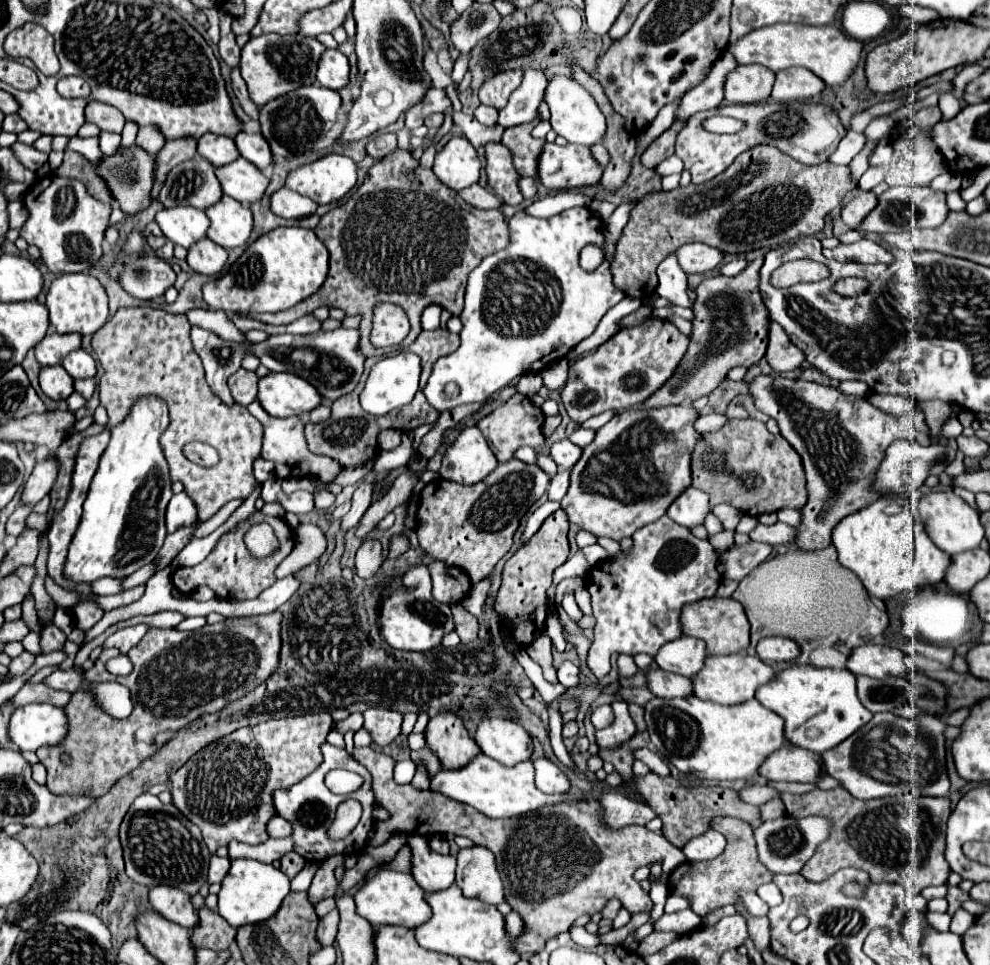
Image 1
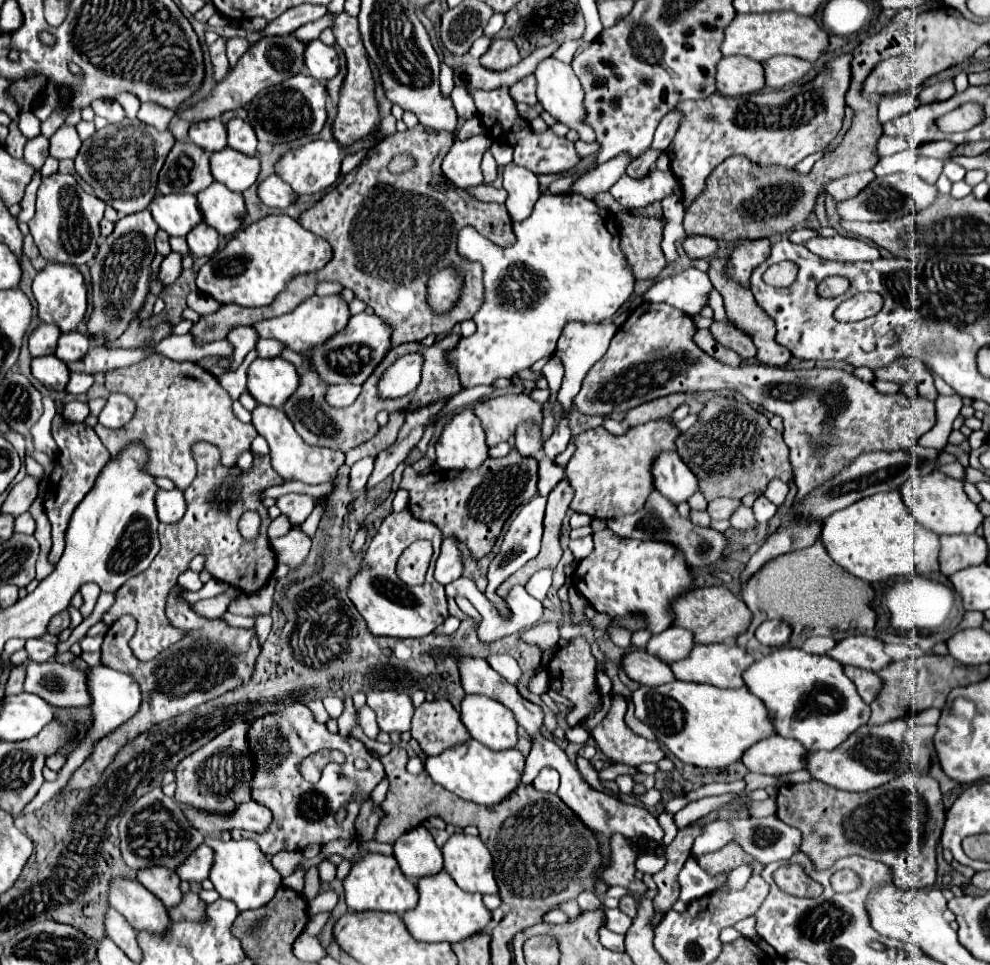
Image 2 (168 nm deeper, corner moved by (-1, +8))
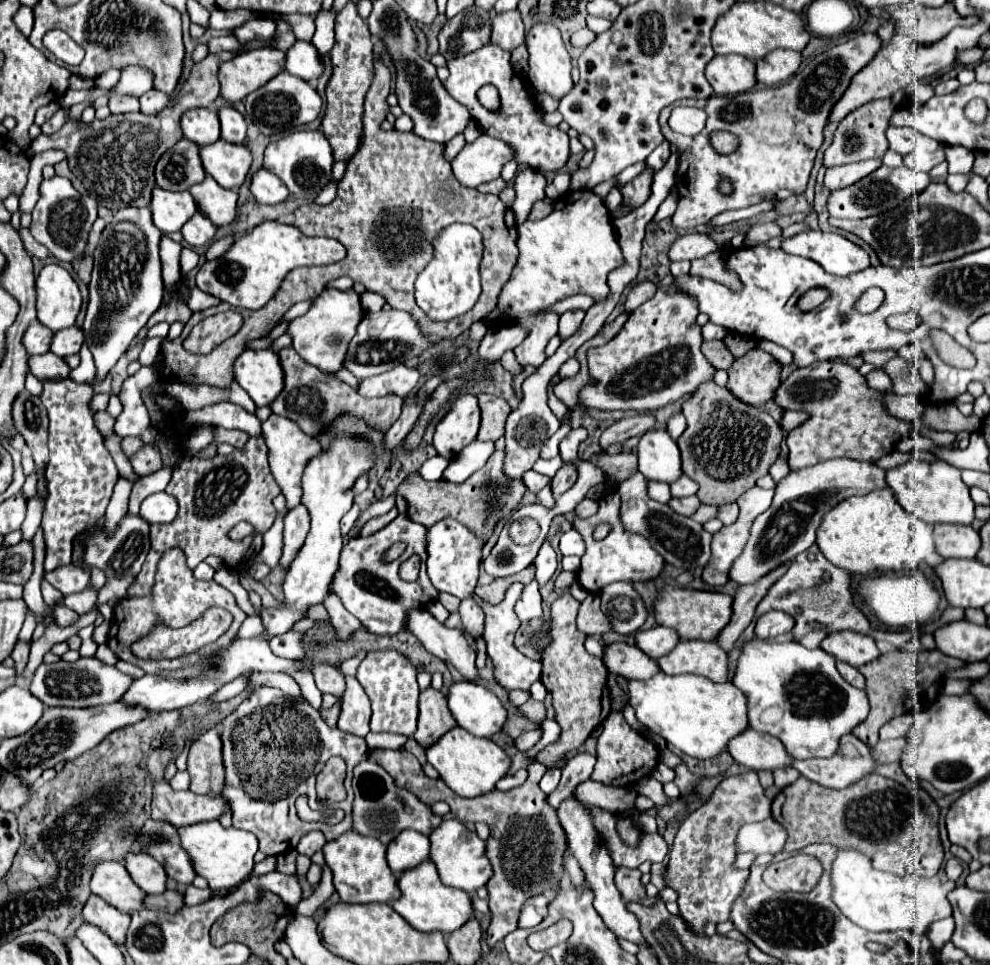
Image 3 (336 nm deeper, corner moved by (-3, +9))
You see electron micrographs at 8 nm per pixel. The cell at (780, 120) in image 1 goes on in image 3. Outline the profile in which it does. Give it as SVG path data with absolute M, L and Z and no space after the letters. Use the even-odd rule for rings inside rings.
M876 32L858 34L852 40L846 40L826 52L818 54L810 64L806 64L800 72L794 74L790 82L778 88L764 90L748 90L736 96L710 96L706 100L680 100L666 106L660 112L660 126L668 142L674 142L680 152L678 170L676 170L676 190L680 196L678 210L672 216L674 226L678 228L694 228L704 226L710 218L724 210L746 208L758 204L766 196L774 196L778 190L790 190L794 194L804 194L808 176L816 158L816 150L822 144L822 130L826 126L828 114L832 106L838 102L842 92L848 88L854 74L858 74L880 50L882 40ZM676 106L696 106L708 114L706 126L696 136L682 136L672 132L668 126L668 116ZM768 110L786 110L794 120L792 138L784 144L764 144L754 138L750 132L752 120L756 120L762 112ZM728 130L740 138L740 148L732 156L720 156L710 146L710 132ZM722 178L730 178L734 184L734 194L722 196L718 192L718 182Z

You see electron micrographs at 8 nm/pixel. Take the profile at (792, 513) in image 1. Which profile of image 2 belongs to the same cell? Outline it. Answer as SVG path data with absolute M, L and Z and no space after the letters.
M772 481L770 485L768 485L768 489L766 489L766 493L764 493L764 497L766 499L770 499L774 505L784 505L784 501L786 501L786 495L788 495L788 485L784 483L784 481Z

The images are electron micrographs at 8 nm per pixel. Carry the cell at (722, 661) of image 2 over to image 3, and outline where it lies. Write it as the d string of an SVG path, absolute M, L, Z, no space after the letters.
M680 640L668 656L656 660L666 674L698 674L712 682L728 680L728 654L716 642Z

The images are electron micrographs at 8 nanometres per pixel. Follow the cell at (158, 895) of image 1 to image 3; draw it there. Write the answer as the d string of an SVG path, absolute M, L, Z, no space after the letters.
M126 854L124 866L132 876L134 884L140 886L148 894L162 894L166 890L166 872L162 864L158 864L148 854Z

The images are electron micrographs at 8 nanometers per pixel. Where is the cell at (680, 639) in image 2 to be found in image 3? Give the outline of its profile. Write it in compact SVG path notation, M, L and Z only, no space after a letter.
M654 626L650 630L640 630L634 636L636 646L648 654L650 658L658 660L658 656L666 656L670 652L670 648L674 648L678 644L678 634L670 628L664 626Z

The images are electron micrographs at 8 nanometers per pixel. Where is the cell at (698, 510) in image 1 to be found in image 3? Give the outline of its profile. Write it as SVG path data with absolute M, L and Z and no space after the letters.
M652 428L638 442L638 470L648 480L670 484L682 474L680 450L664 428Z

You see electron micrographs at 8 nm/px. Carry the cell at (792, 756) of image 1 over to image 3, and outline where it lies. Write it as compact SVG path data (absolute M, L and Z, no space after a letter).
M752 728L742 732L742 736L734 736L728 752L738 764L750 770L776 770L792 764L792 756L778 738Z

